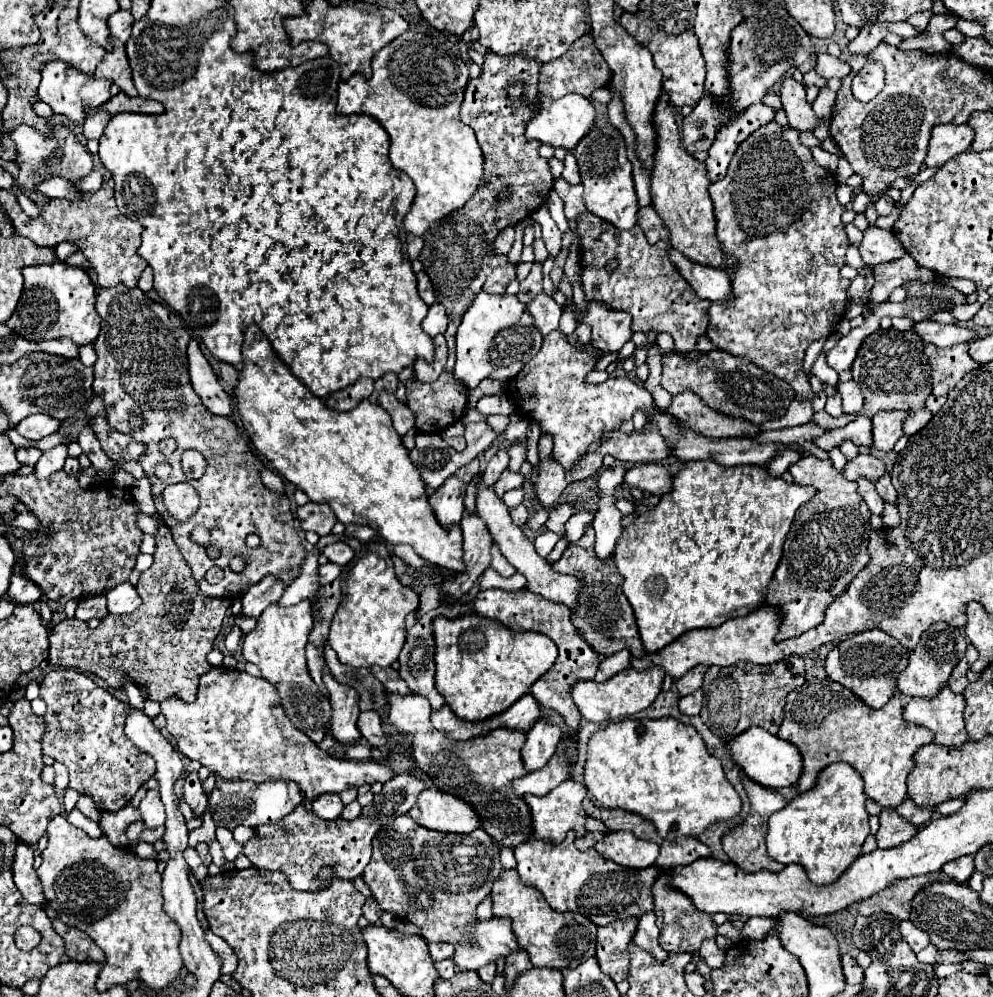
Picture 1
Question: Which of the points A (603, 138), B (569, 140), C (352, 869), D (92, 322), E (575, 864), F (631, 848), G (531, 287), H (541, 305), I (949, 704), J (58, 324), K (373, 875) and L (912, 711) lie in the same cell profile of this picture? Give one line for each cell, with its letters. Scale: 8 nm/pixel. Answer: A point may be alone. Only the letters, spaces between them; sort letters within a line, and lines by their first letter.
A
B
C
D J
E
F
G
H
I L
K

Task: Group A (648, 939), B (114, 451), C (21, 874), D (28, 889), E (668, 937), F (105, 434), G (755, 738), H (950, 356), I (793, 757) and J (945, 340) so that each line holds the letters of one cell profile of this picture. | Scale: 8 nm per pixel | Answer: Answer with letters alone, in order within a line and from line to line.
A
B F
C D
E
G I
H
J

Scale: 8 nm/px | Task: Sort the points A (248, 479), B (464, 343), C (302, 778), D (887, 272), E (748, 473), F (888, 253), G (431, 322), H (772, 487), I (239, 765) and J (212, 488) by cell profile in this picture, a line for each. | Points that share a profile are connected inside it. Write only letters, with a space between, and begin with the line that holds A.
A J
B
C I
D
E H
F
G

